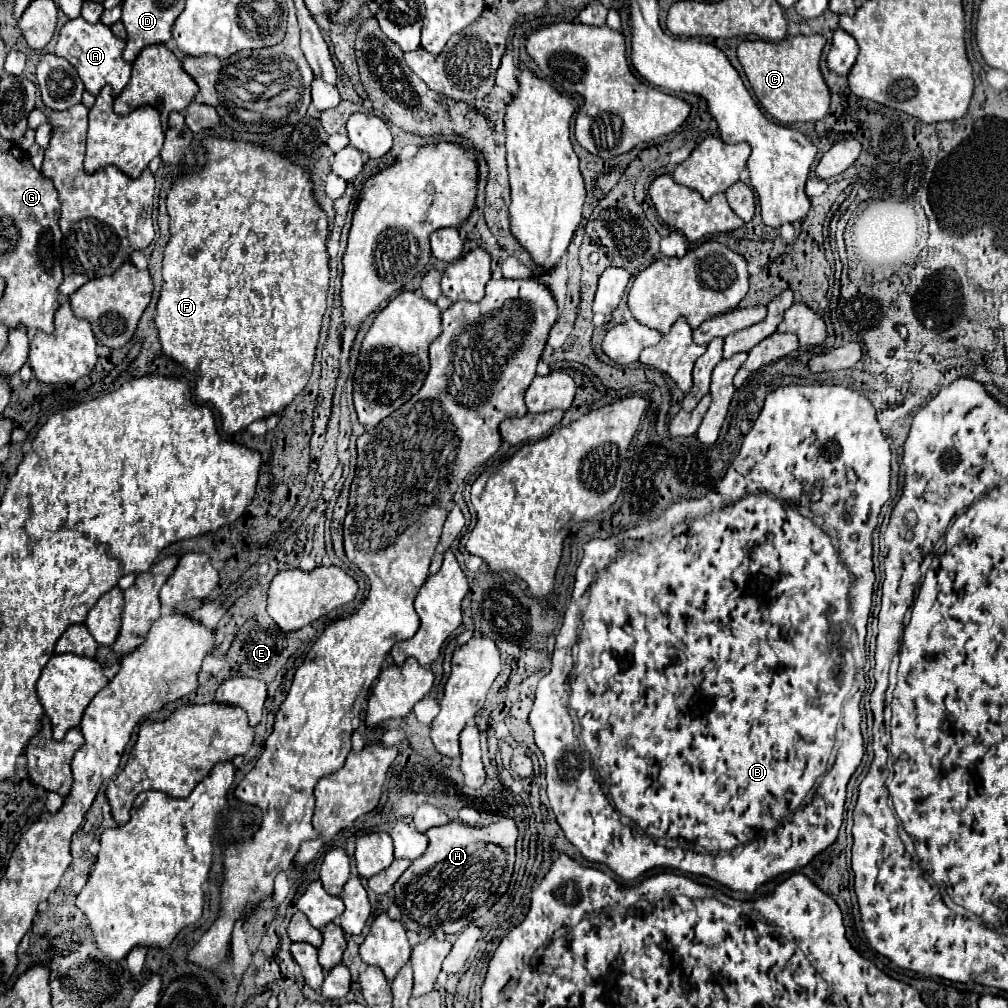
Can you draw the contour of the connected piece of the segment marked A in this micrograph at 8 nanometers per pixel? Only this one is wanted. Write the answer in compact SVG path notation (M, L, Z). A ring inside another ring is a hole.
M76 18L76 20L68 20L64 24L64 28L60 30L60 36L58 36L58 44L56 44L56 56L68 60L78 76L82 78L84 82L84 88L92 94L92 96L98 96L102 86L110 84L112 86L112 96L118 98L122 88L130 82L130 64L122 60L122 52L124 52L124 46L126 42L122 38L116 38L108 26L104 24L88 24L84 22L82 18Z

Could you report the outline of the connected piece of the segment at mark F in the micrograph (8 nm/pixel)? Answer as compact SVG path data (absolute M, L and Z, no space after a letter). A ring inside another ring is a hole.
M210 136L202 140L202 146L206 150L206 164L202 170L190 172L180 176L170 192L168 192L168 214L170 214L170 240L164 248L164 260L162 260L162 292L156 306L156 326L160 332L162 350L172 360L184 364L188 372L194 374L196 386L194 396L198 402L210 402L218 412L222 414L224 432L234 434L244 430L248 424L252 424L258 418L268 418L270 414L278 414L284 410L298 392L306 386L310 374L312 374L312 362L316 354L316 344L320 338L322 328L322 316L326 312L326 294L328 294L328 252L326 252L326 236L328 236L328 218L324 210L318 206L312 194L312 180L310 174L296 164L292 164L288 158L282 158L268 146L256 146L242 140L232 138L220 138Z

